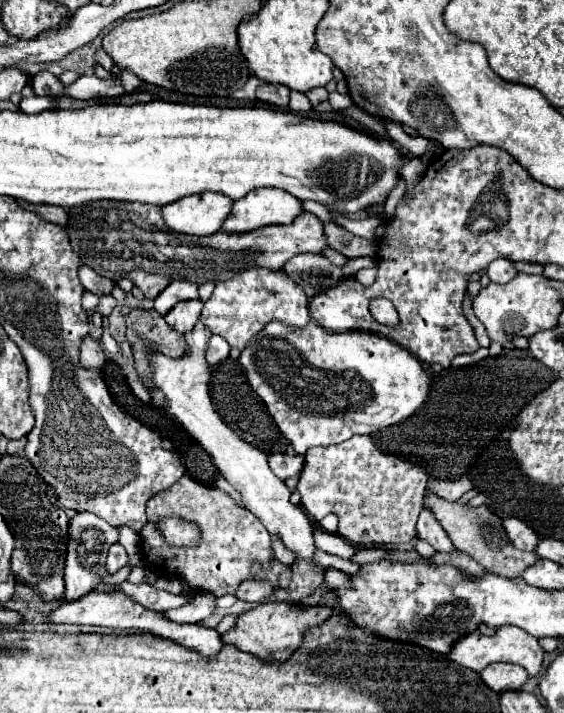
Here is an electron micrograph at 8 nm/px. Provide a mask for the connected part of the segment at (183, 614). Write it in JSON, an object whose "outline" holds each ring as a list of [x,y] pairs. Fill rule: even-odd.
{"outline":[[[198,593],[192,597],[192,603],[178,609],[168,609],[164,611],[164,615],[168,621],[174,623],[198,623],[214,613],[214,599],[216,597],[210,593]]]}

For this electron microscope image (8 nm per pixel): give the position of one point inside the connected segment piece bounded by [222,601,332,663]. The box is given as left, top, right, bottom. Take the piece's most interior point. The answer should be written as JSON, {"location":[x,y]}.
{"location":[271,632]}

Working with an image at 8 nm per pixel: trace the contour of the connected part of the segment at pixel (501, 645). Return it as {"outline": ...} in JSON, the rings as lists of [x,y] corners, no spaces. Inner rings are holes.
{"outline":[[[506,625],[506,627],[500,627],[494,637],[484,637],[480,631],[474,631],[474,633],[466,635],[464,639],[460,639],[460,641],[454,645],[454,649],[450,651],[448,657],[450,657],[452,661],[456,661],[458,665],[468,667],[468,669],[472,669],[472,671],[482,671],[486,665],[496,663],[496,661],[516,663],[516,665],[520,665],[520,667],[526,669],[528,677],[534,677],[534,675],[538,675],[540,669],[542,669],[544,649],[538,645],[538,639],[536,639],[536,637],[530,637],[526,631],[522,631],[522,629],[518,629],[518,627]]]}

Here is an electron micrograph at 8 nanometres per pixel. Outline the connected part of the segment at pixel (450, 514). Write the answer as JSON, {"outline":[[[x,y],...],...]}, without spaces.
{"outline":[[[434,495],[426,497],[426,505],[430,505],[432,513],[436,513],[438,521],[442,523],[444,531],[452,539],[454,547],[468,553],[472,559],[476,559],[490,573],[498,573],[498,575],[504,575],[504,577],[522,577],[522,573],[530,565],[534,565],[534,561],[538,559],[534,553],[518,551],[508,541],[508,537],[502,529],[502,519],[496,517],[488,507],[470,509],[466,505],[460,505],[460,503],[448,503],[448,501],[444,501],[440,497],[434,497]]]}

